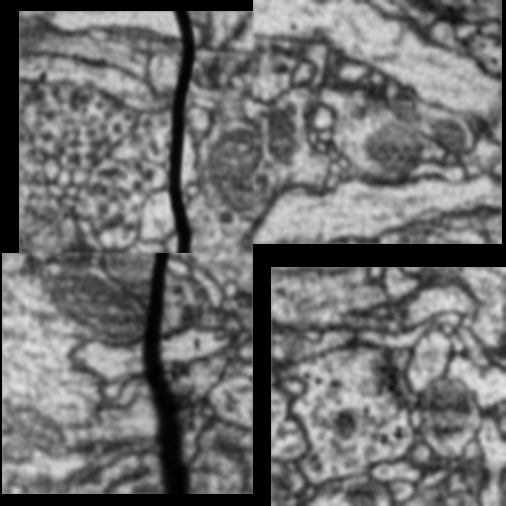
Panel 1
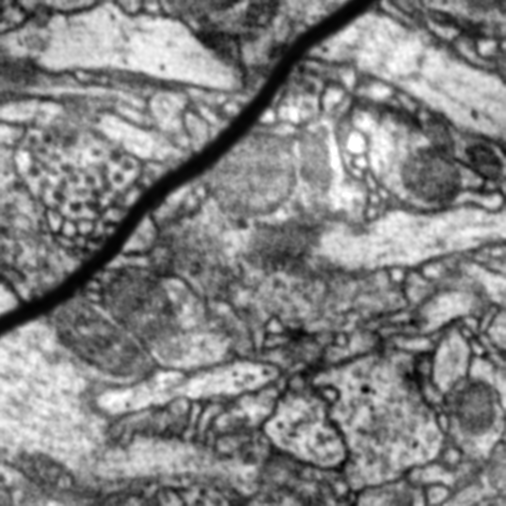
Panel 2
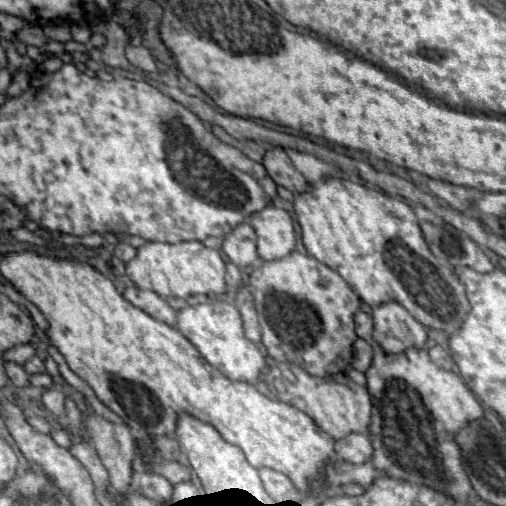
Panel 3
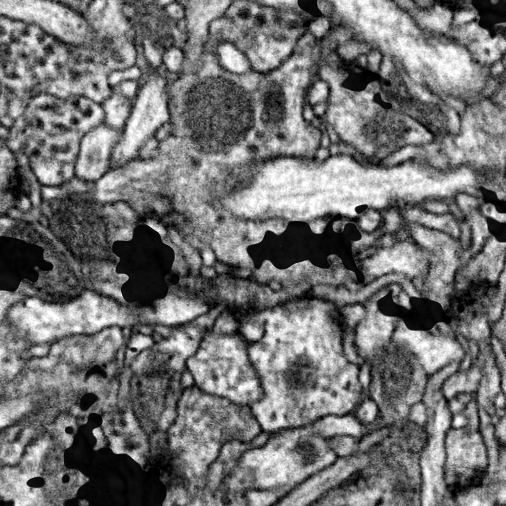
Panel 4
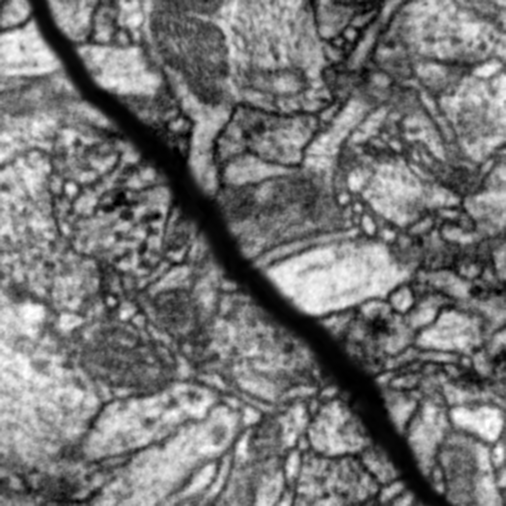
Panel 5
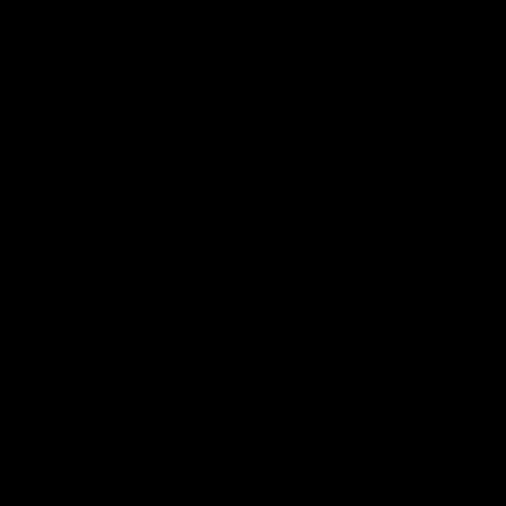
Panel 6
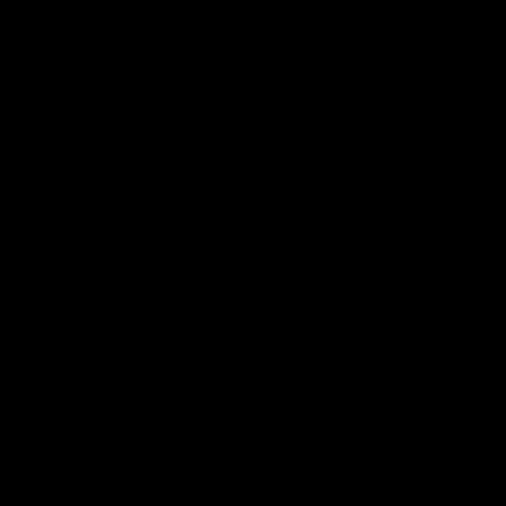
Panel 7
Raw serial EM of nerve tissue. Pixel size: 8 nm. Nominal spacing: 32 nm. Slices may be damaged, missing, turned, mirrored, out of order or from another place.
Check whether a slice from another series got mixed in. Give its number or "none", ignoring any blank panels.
3

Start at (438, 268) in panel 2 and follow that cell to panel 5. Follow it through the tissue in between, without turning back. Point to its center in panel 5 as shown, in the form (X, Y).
(403, 299)

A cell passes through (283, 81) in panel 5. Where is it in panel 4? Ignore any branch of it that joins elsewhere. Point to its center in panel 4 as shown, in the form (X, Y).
(441, 64)

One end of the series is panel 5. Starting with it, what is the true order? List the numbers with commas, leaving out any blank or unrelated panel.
5, 4, 1, 2

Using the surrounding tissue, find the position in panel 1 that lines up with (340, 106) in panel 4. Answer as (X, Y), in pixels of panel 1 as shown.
(347, 129)

